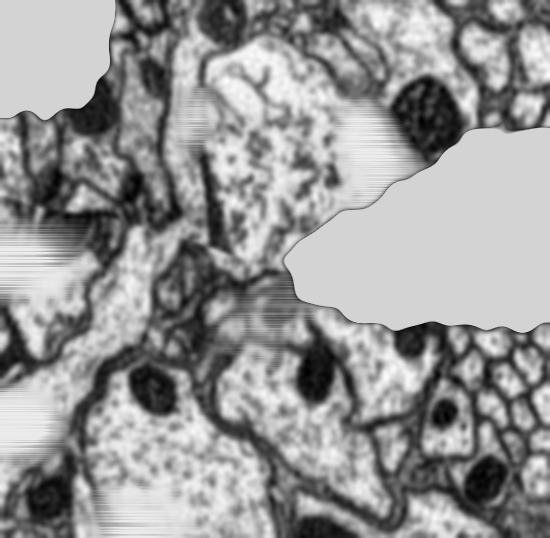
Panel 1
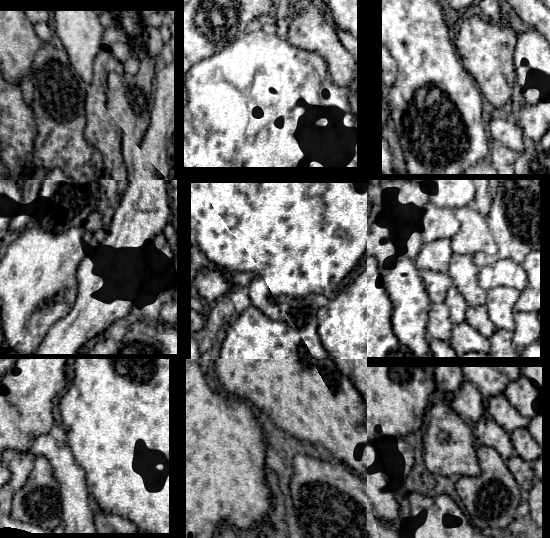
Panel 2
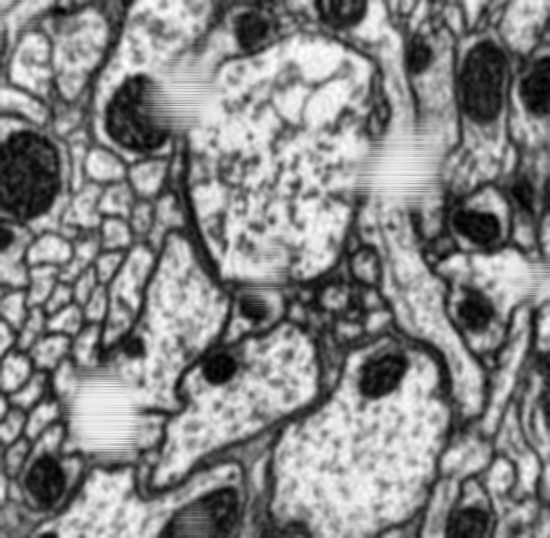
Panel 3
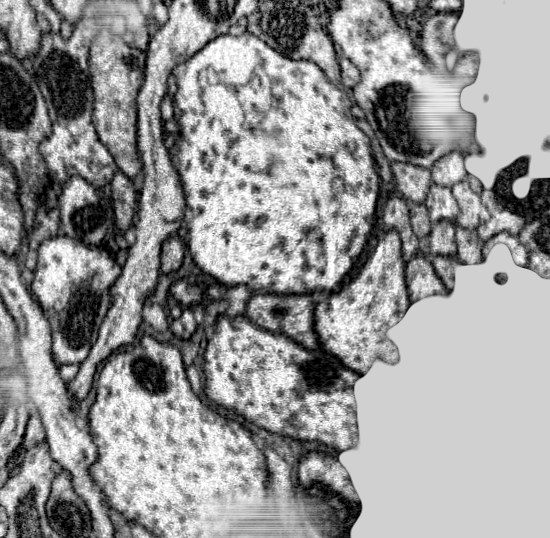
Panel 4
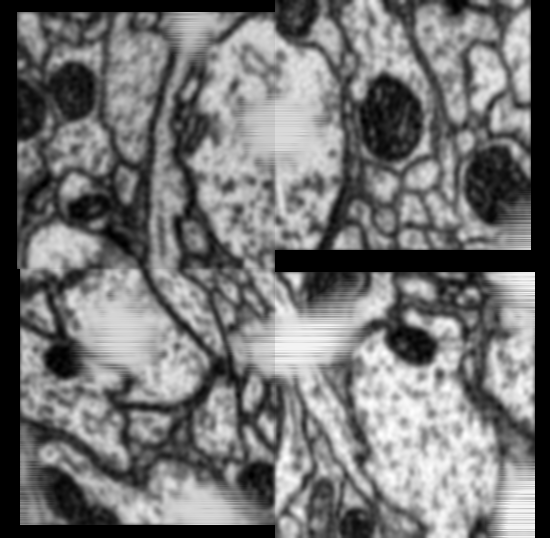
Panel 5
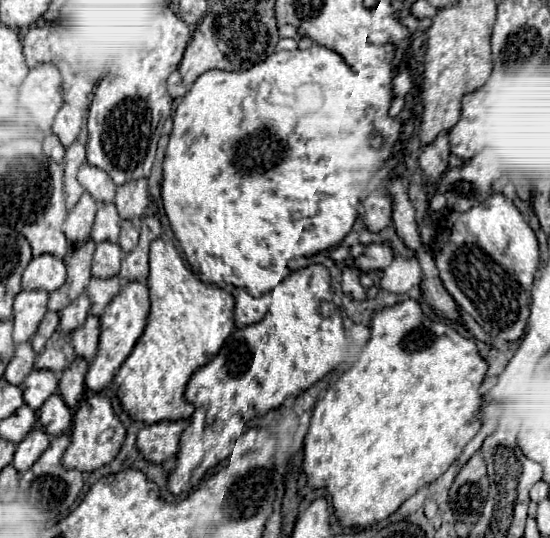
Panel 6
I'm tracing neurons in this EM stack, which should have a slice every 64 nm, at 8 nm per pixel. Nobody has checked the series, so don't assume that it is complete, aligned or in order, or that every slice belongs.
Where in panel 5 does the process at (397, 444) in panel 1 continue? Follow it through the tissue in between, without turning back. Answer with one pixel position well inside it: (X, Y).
(149, 427)

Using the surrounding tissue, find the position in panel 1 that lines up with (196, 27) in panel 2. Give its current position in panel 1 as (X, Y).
(206, 21)

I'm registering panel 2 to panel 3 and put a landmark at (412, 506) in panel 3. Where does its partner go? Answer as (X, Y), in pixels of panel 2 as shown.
(94, 489)

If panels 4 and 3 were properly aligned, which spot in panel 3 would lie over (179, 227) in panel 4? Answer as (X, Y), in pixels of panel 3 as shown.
(359, 230)

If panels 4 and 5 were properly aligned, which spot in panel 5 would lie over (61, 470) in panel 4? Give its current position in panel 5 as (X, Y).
(346, 473)

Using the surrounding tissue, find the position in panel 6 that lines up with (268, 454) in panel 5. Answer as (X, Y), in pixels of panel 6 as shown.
(38, 465)

